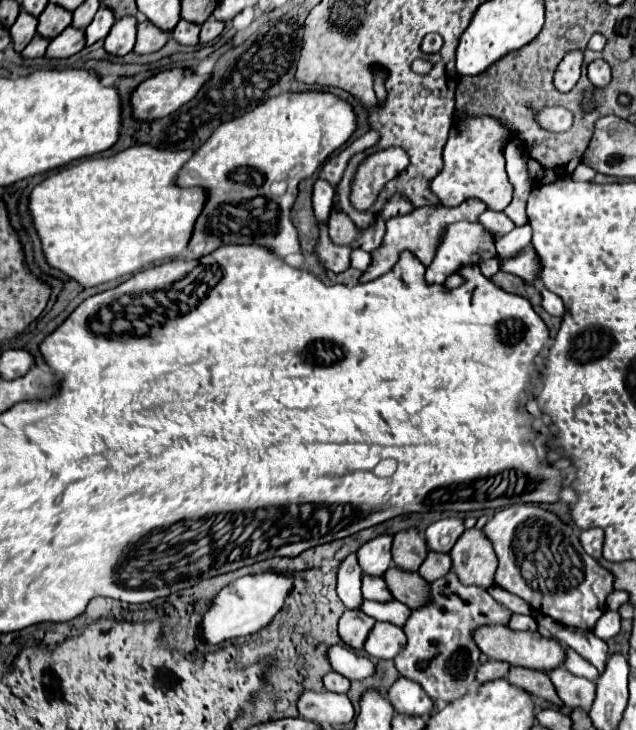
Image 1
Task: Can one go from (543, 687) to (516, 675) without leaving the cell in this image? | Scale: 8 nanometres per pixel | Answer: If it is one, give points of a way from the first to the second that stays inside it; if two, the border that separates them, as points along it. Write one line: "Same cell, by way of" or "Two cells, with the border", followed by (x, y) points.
Same cell, by way of (530, 683)

